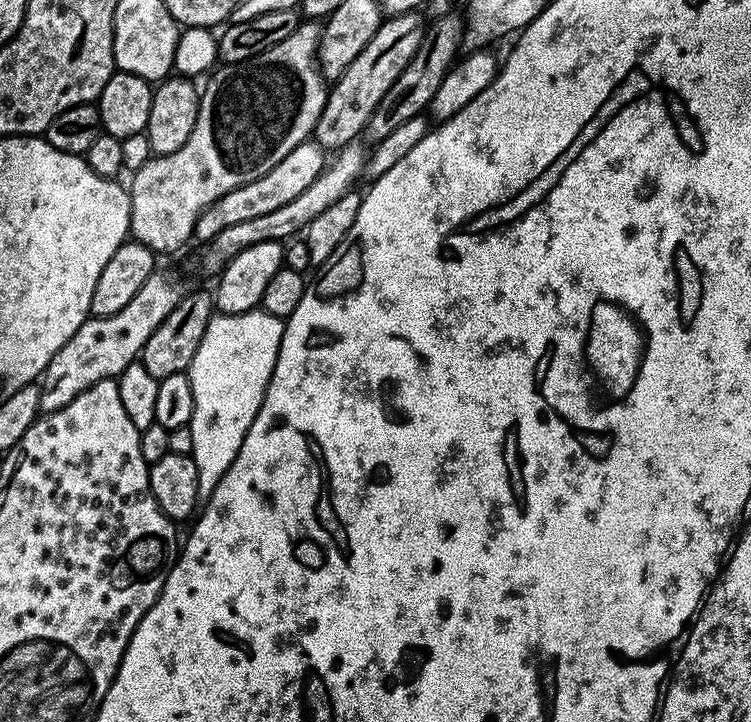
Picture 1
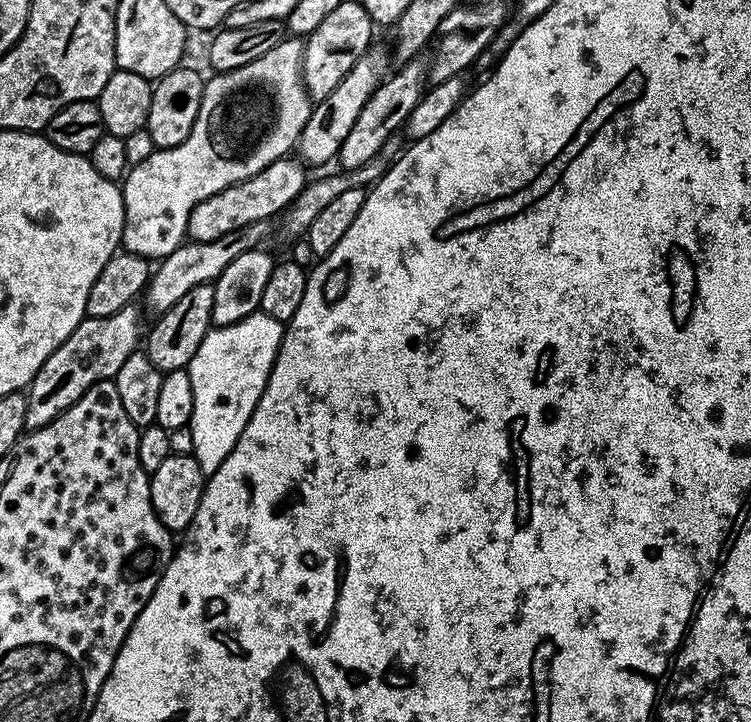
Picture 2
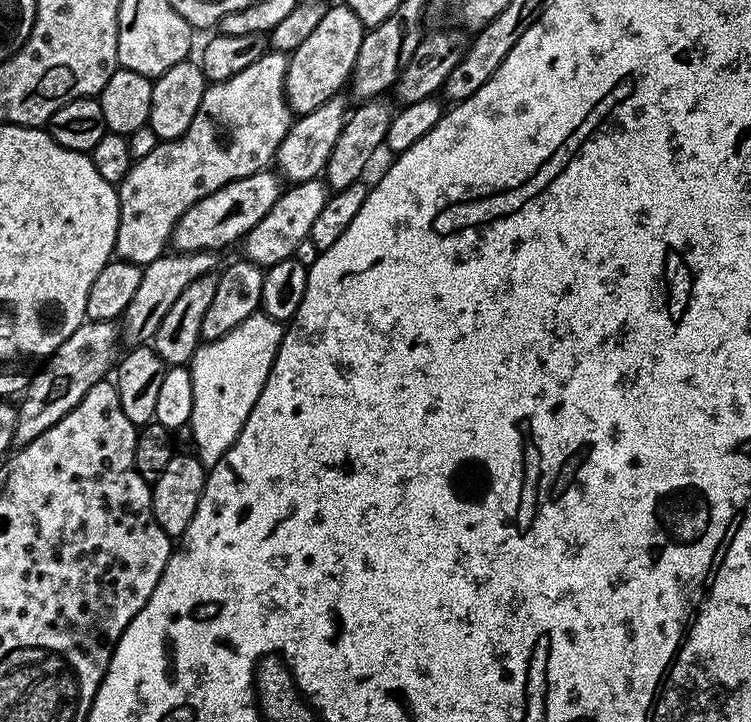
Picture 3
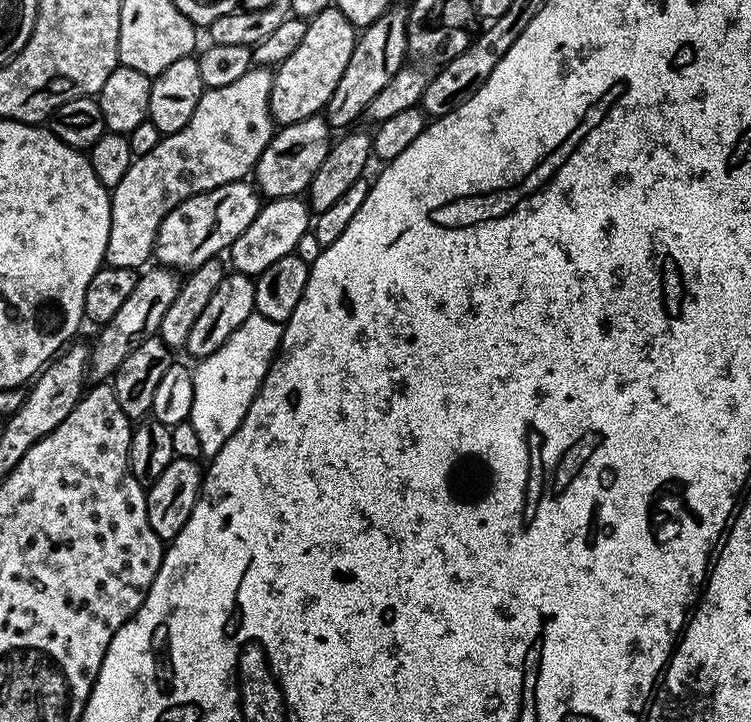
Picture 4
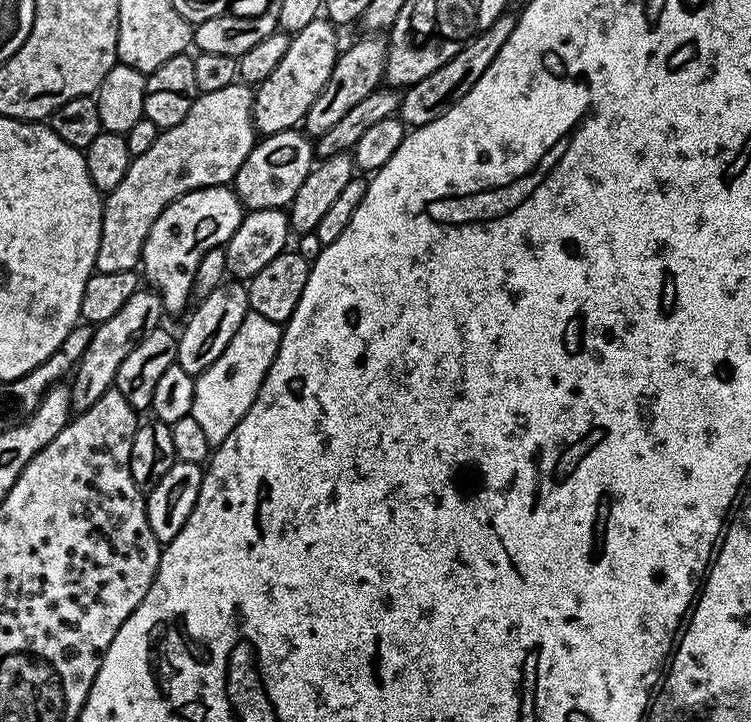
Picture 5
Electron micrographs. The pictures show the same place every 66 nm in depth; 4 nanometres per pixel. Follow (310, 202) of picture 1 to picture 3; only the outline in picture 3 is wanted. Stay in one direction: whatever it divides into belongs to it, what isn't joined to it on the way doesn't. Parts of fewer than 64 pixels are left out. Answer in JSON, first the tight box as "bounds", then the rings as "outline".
{"bounds":[118,251,218,346],"outline":[[[169,251],[167,254],[154,258],[154,262],[143,265],[142,283],[134,298],[130,298],[130,306],[126,306],[122,323],[118,332],[123,343],[128,346],[144,346],[155,337],[158,326],[162,326],[162,318],[166,318],[166,310],[174,306],[178,294],[194,282],[194,278],[207,276],[213,271],[212,267],[218,258],[216,252],[177,252]]]}

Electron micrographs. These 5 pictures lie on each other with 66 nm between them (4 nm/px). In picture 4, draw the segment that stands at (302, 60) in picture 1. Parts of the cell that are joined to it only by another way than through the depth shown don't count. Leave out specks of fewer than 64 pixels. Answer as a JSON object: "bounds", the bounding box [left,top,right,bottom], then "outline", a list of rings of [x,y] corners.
{"bounds":[105,66,274,269],"outline":[[[253,66],[238,82],[205,90],[182,130],[161,135],[150,154],[133,159],[122,182],[110,192],[110,238],[106,238],[105,265],[143,269],[153,259],[162,218],[174,206],[191,196],[245,179],[255,169],[262,150],[266,150],[274,135],[270,110],[272,78],[267,67]]]}

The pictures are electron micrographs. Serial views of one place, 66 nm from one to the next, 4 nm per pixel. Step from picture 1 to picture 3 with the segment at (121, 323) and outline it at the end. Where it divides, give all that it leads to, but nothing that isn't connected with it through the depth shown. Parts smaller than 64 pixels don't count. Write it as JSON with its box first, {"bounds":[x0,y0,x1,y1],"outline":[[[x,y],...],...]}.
{"bounds":[13,320,118,448],"outline":[[[88,320],[58,346],[52,355],[47,357],[35,369],[34,375],[28,381],[28,387],[22,393],[22,399],[19,401],[16,413],[18,414],[18,426],[14,430],[13,445],[16,448],[24,448],[38,434],[50,430],[54,422],[58,422],[94,386],[99,380],[105,379],[113,371],[114,365],[118,360],[118,351],[116,352],[116,340],[118,344],[118,328],[111,320]]]}

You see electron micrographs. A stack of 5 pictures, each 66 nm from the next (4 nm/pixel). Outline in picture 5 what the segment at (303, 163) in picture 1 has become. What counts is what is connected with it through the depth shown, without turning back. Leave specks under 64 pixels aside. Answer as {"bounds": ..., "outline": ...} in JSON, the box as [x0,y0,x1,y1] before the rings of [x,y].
{"bounds":[140,184,246,313],"outline":[[[219,184],[188,192],[170,202],[170,206],[158,214],[158,222],[150,226],[150,234],[140,255],[140,264],[144,268],[143,279],[152,283],[149,285],[160,296],[160,304],[165,313],[180,312],[187,306],[188,299],[193,299],[196,271],[198,262],[202,262],[202,254],[227,244],[238,230],[245,213],[246,209],[235,191]]]}

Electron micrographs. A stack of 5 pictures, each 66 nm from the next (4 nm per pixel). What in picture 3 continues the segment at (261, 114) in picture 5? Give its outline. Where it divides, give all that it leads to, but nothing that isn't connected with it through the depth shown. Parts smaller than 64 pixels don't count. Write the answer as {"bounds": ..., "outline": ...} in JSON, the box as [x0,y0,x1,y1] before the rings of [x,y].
{"bounds":[284,2,366,113],"outline":[[[336,2],[333,8],[325,7],[322,22],[318,22],[316,29],[306,37],[306,42],[288,56],[284,94],[293,113],[318,110],[318,106],[341,91],[343,84],[345,87],[349,83],[365,33],[366,25],[360,21],[358,14],[342,2]]]}

